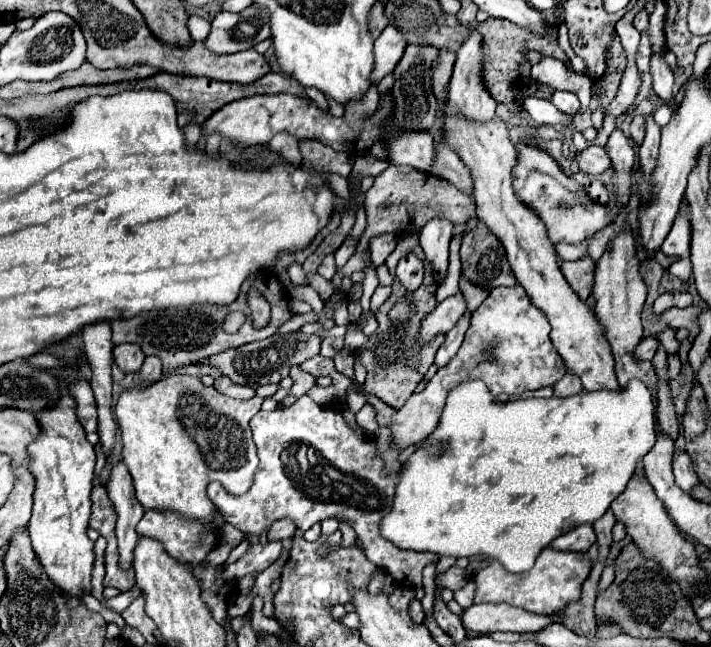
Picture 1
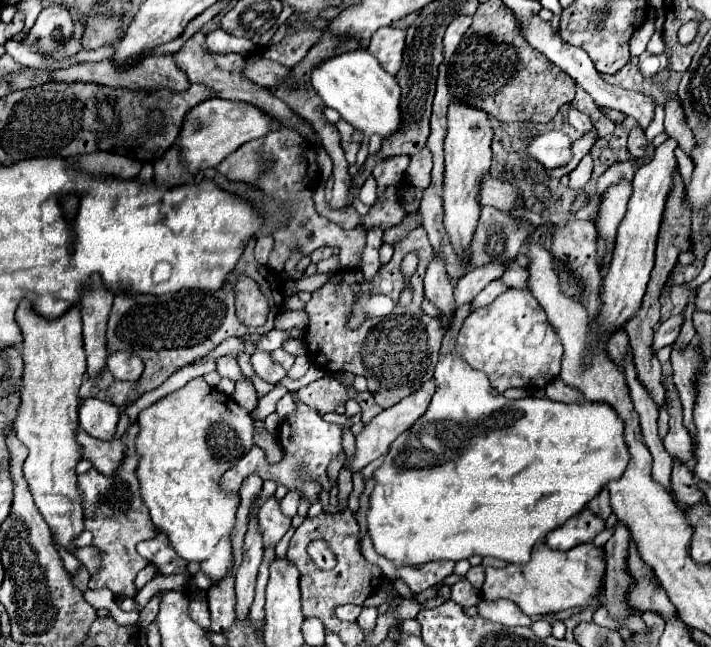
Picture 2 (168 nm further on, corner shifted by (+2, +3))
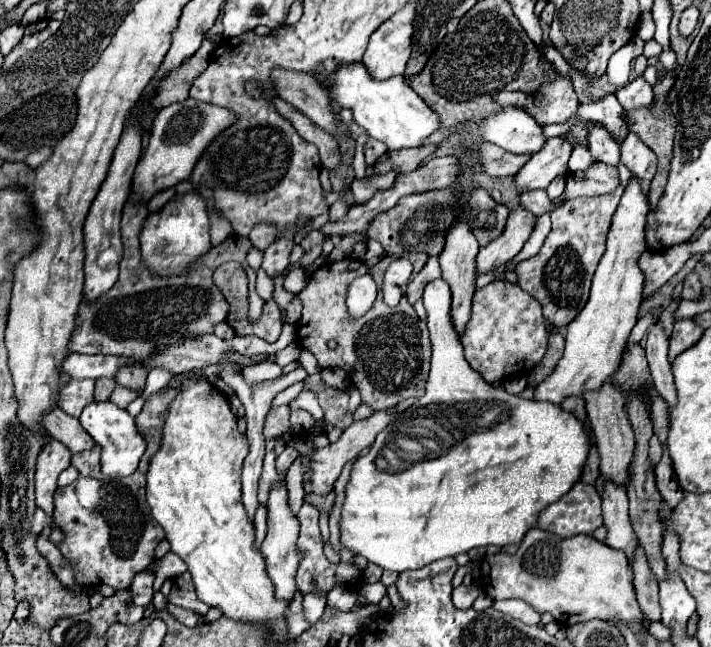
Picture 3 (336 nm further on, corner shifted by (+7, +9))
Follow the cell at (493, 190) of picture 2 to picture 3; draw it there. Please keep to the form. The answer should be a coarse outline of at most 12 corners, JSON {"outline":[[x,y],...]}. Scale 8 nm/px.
{"outline":[[546,190],[520,194],[520,204],[534,216],[552,214]]}

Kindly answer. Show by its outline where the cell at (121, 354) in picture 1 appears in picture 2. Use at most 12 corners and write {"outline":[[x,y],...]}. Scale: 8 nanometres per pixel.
{"outline":[[123,350],[109,354],[107,368],[115,380],[139,380],[145,366]]}

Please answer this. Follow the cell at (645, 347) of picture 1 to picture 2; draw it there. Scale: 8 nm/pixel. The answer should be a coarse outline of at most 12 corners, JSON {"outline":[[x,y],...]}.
{"outline":[[673,316],[659,326],[653,350],[671,346],[679,336],[683,316]]}

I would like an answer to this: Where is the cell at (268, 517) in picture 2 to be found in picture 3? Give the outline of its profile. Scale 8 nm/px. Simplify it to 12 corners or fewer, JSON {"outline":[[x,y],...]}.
{"outline":[[276,452],[264,456],[258,486],[258,502],[266,504],[270,486],[276,482]]}

